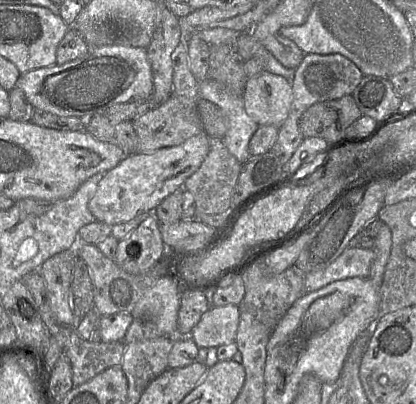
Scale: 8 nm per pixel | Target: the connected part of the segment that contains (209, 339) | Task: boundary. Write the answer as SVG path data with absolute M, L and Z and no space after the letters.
M237 305L214 307L205 312L192 329L190 338L198 348L218 348L235 342L240 321Z

